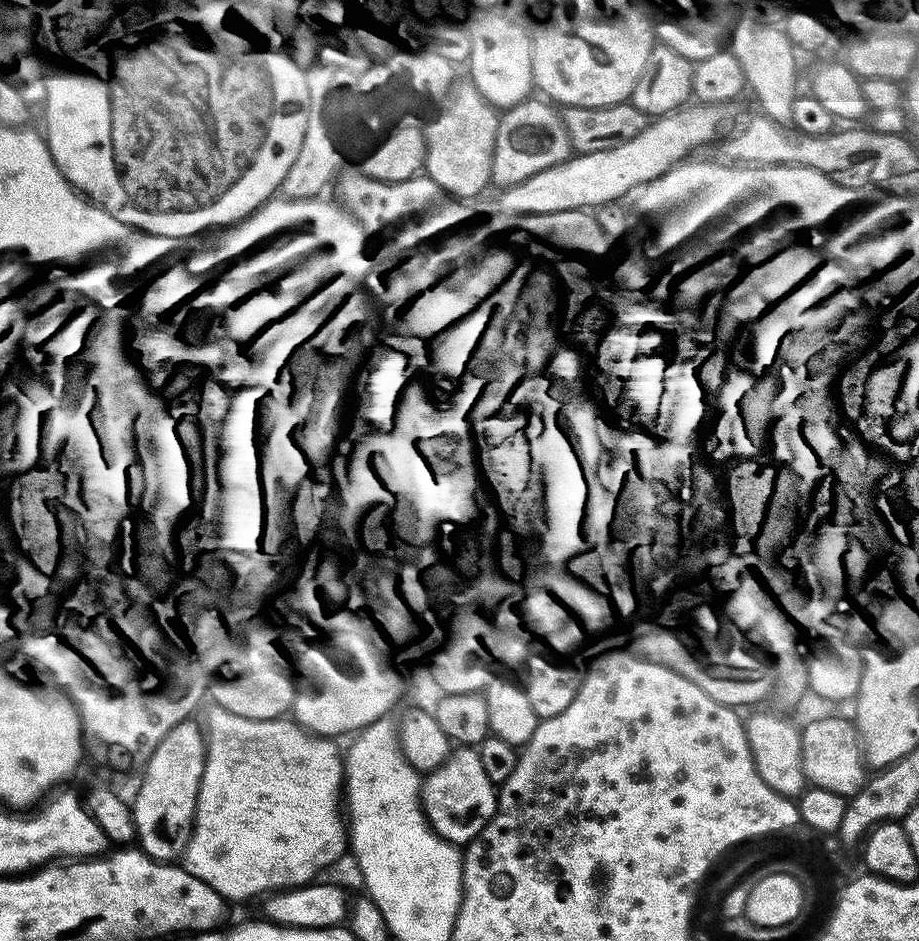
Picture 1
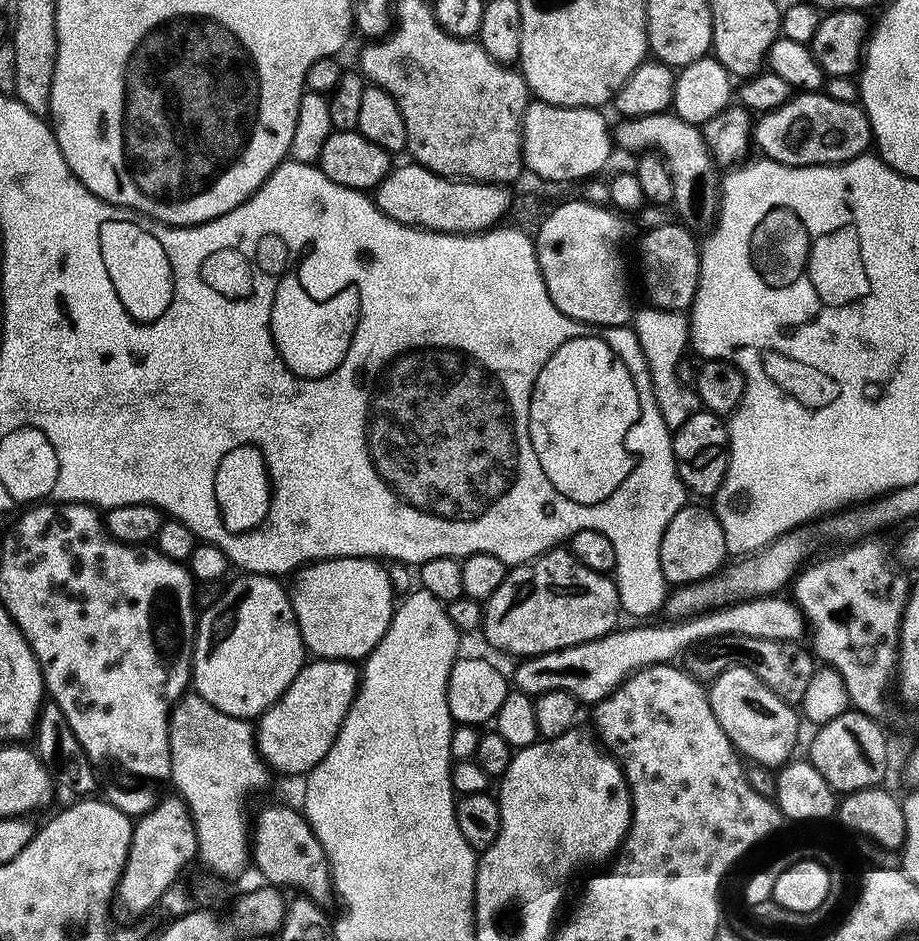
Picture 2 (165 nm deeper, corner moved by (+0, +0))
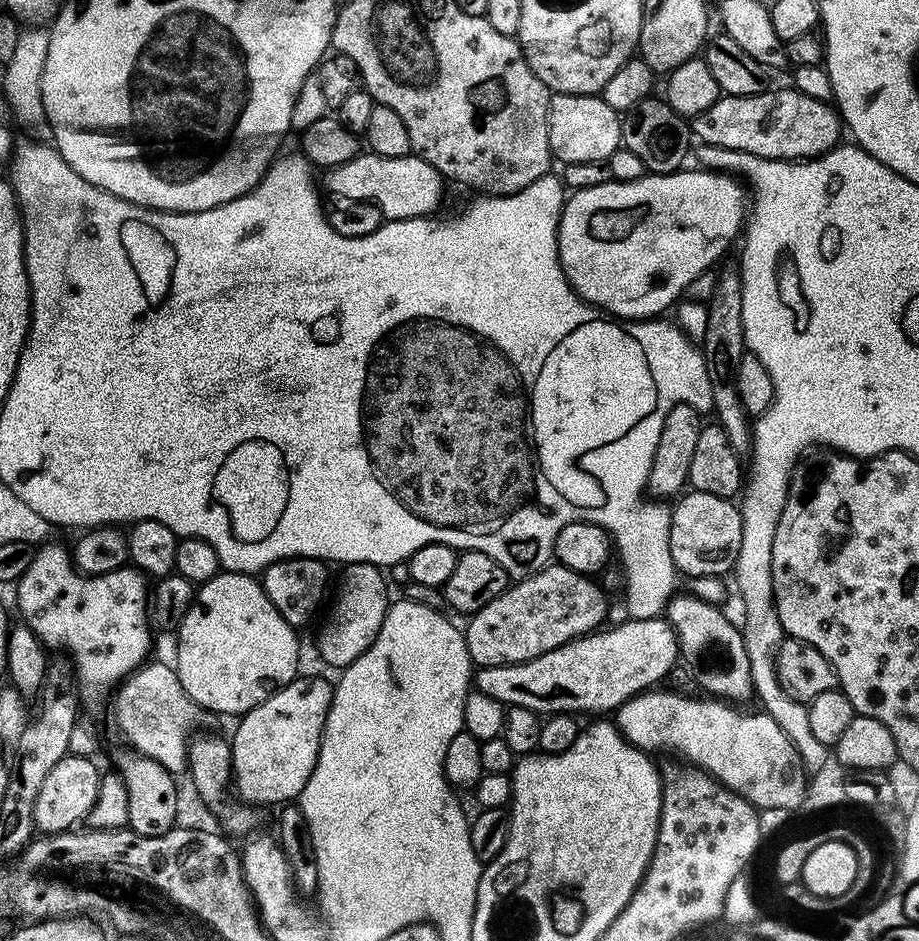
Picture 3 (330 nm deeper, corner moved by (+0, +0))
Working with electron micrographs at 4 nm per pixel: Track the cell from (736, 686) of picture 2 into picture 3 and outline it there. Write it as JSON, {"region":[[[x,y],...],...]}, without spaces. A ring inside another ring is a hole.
{"region":[[[691,594],[673,595],[668,602],[666,619],[676,630],[676,641],[680,643],[680,656],[688,659],[690,667],[696,671],[696,680],[705,688],[705,693],[725,702],[752,700],[752,660],[744,644],[744,633],[728,621],[723,607],[699,600]]]}

